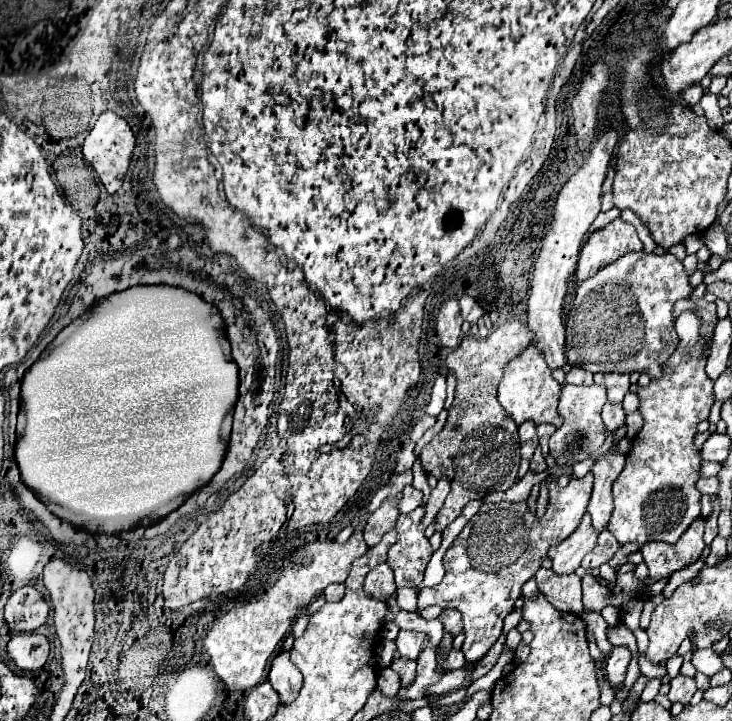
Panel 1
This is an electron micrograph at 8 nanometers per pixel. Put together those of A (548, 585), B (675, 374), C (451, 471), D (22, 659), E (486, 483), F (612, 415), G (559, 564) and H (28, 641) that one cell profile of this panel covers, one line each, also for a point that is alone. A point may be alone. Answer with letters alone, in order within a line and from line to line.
A
B
C E
D H
F
G

